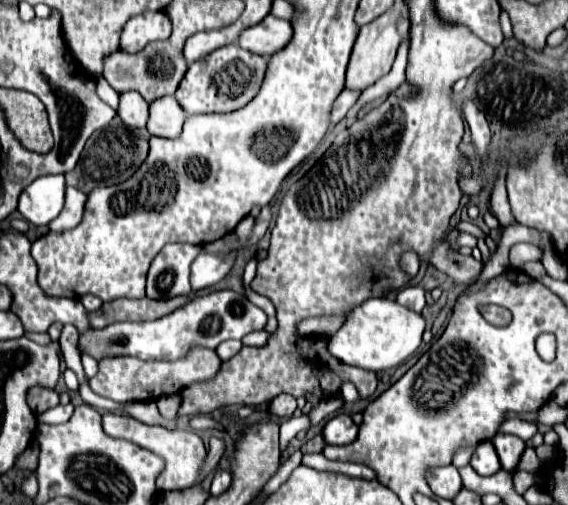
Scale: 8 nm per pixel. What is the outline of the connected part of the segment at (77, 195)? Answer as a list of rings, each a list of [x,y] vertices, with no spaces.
[[[69,186],[67,196],[65,196],[65,208],[61,210],[61,216],[57,216],[57,220],[53,220],[49,224],[49,230],[51,232],[65,232],[65,230],[75,228],[83,218],[85,202],[87,202],[87,196],[81,190]]]

